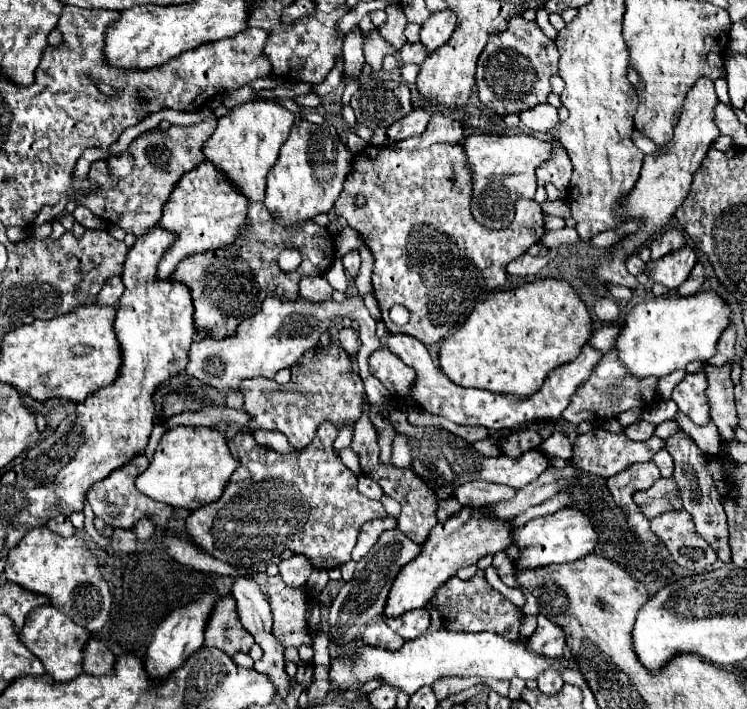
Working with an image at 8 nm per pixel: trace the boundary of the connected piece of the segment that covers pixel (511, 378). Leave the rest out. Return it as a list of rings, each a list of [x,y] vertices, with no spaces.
[[[546,279],[526,283],[518,289],[492,293],[486,301],[478,303],[472,315],[466,319],[464,327],[460,327],[458,333],[442,341],[438,349],[438,359],[442,373],[460,387],[476,387],[486,389],[490,393],[528,399],[542,387],[546,375],[552,369],[574,361],[590,337],[592,337],[592,319],[586,305],[580,301],[574,289],[566,281]]]

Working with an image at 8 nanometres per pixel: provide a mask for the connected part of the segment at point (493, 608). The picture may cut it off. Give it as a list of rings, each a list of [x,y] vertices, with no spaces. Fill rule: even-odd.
[[[478,571],[468,581],[462,581],[458,577],[450,577],[434,593],[434,597],[424,605],[424,609],[438,609],[446,631],[468,631],[468,633],[492,631],[502,637],[508,637],[508,641],[518,639],[520,617],[516,617],[516,613],[520,613],[520,609],[486,583],[484,571]]]

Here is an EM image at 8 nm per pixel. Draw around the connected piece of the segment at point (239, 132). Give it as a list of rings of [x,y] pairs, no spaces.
[[[274,99],[246,101],[218,119],[218,127],[204,143],[204,155],[250,199],[262,201],[266,191],[266,175],[276,163],[280,145],[288,139],[294,125],[294,113],[280,107]]]

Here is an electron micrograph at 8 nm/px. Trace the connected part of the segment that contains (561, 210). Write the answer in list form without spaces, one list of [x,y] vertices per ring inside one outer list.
[[[559,199],[556,201],[548,200],[540,206],[544,214],[556,214],[563,219],[571,217],[571,210],[566,199]]]

